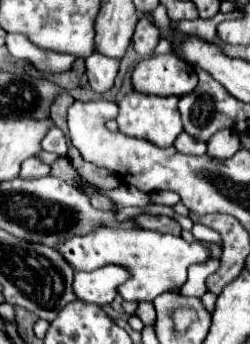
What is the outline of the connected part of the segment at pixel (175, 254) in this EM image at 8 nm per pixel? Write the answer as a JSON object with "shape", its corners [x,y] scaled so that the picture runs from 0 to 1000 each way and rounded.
{"shape":[[[600,666],[544,672],[368,672],[368,683],[272,695],[232,730],[288,765],[296,788],[368,788],[432,765],[480,765],[520,782],[528,811],[480,828],[480,858],[504,875],[608,875],[632,858],[720,840],[744,823],[744,782],[776,765],[824,765],[840,753],[840,724],[800,701],[752,706],[728,689],[680,677],[632,677]]]}

